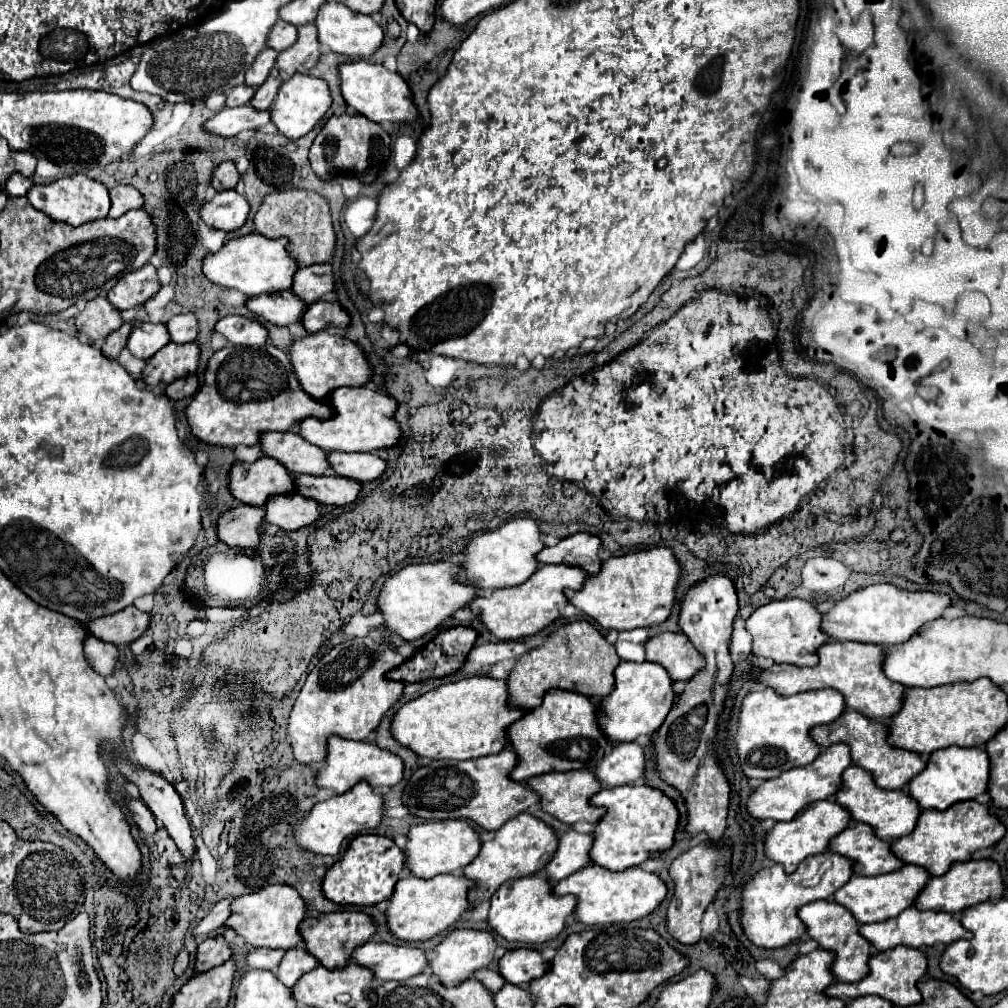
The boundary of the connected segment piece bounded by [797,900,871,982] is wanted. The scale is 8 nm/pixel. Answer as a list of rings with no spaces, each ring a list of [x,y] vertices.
[[[819,900],[819,902],[811,902],[811,904],[801,906],[797,910],[797,916],[805,924],[809,938],[815,940],[819,944],[819,948],[835,954],[835,960],[831,964],[831,974],[835,980],[857,982],[867,974],[867,960],[871,956],[871,952],[869,952],[871,944],[865,938],[861,938],[859,924],[847,908],[843,908],[841,904],[829,902],[829,900]]]

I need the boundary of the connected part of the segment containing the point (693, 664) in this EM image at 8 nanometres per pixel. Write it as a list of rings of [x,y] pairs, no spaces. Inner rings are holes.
[[[659,634],[653,636],[645,644],[645,654],[649,662],[661,664],[673,682],[677,680],[691,680],[701,668],[705,668],[703,656],[689,644],[689,638],[685,634]]]

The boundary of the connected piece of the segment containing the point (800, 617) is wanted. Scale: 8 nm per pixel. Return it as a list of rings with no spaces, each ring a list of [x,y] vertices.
[[[789,598],[789,600],[773,600],[761,608],[757,608],[745,624],[747,632],[753,636],[753,654],[775,660],[777,664],[793,664],[793,666],[815,666],[817,654],[815,650],[829,640],[821,632],[821,614],[807,600]]]

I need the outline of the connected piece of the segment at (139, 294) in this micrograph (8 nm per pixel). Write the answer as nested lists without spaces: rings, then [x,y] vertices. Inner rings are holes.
[[[145,264],[143,268],[125,274],[109,290],[107,298],[117,310],[127,310],[127,308],[135,308],[137,304],[143,304],[145,300],[149,300],[159,288],[161,284],[157,280],[157,268],[151,264]]]

